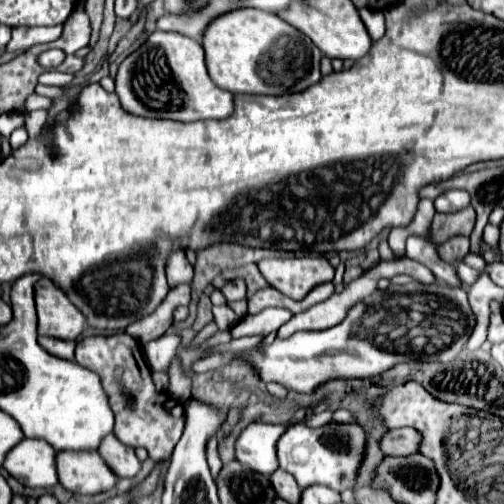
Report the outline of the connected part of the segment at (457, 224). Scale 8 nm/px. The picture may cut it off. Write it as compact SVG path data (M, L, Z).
M464 207L454 213L436 213L432 221L432 235L436 241L446 241L452 235L470 235L476 221L476 213L472 207Z

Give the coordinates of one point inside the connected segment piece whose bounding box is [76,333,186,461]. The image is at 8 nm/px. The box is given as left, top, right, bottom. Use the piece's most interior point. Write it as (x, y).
(145, 417)

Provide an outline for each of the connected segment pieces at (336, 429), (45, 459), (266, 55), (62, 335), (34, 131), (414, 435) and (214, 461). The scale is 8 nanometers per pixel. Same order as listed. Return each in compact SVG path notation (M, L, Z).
M296 423L288 427L288 431L280 437L280 443L276 445L280 469L292 473L302 489L310 485L326 485L338 493L344 489L354 491L358 469L366 453L366 441L366 429L358 423L328 423L322 427Z
M22 439L22 443L8 453L4 469L32 489L50 489L58 485L56 451L44 439Z
M240 9L214 19L204 33L202 47L206 51L206 65L210 69L212 81L234 95L298 93L322 79L322 53L310 41L310 37L288 25L276 13L262 9Z
M48 277L34 285L38 333L64 341L74 341L86 327L84 313Z
M35 110L25 115L25 128L29 138L37 137L46 123L48 110Z
M412 427L392 429L390 433L384 435L380 447L386 455L412 455L412 453L418 453L418 449L420 449L420 431L416 431Z
M212 437L212 439L208 441L208 451L206 451L206 457L208 457L210 471L212 471L214 479L218 479L218 475L220 475L220 471L222 471L222 461L220 461L220 457L218 457L216 453L218 453L218 451L216 451L216 437Z

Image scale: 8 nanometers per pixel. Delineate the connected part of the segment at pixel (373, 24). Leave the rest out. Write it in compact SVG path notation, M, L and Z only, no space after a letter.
M360 9L358 13L360 13L360 19L366 25L370 37L374 41L384 37L384 15L382 13L376 13L376 11L370 11L370 9Z

